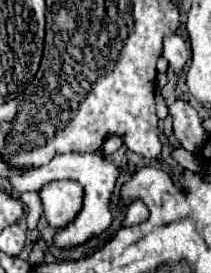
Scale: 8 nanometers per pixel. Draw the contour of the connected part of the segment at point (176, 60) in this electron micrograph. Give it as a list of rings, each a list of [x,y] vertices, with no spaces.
[[[173,34],[173,36],[165,38],[163,56],[167,58],[167,62],[169,62],[169,68],[171,68],[171,70],[173,70],[173,74],[177,76],[177,74],[179,74],[179,72],[185,68],[187,60],[189,60],[189,54],[187,54],[185,40],[183,40],[181,36],[177,36],[177,34]]]

